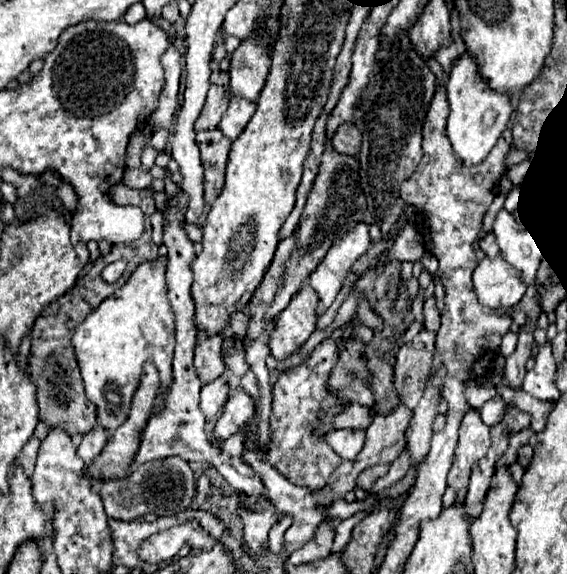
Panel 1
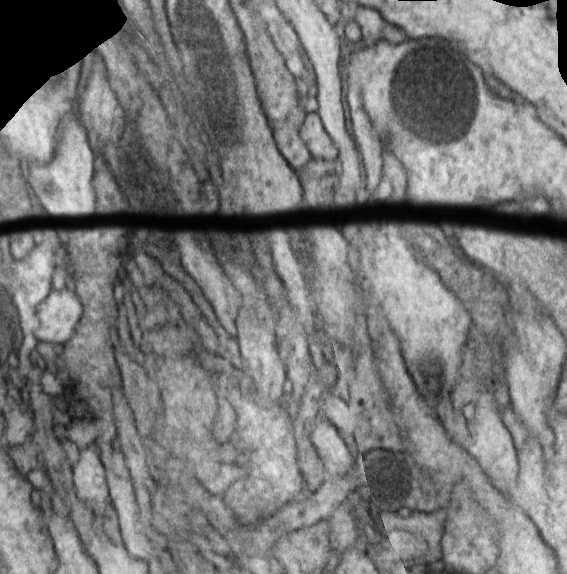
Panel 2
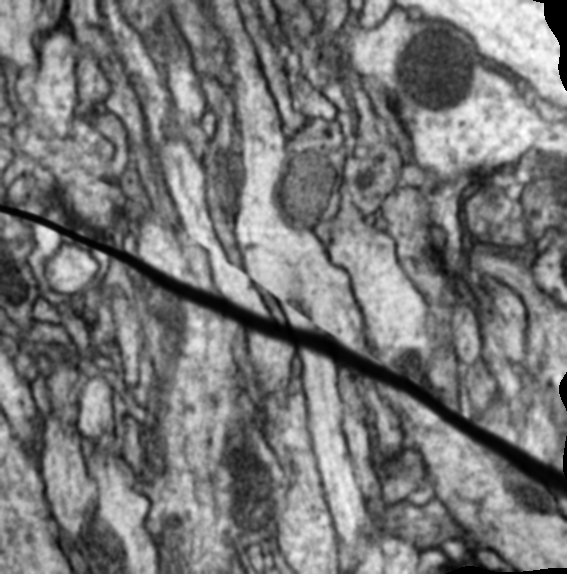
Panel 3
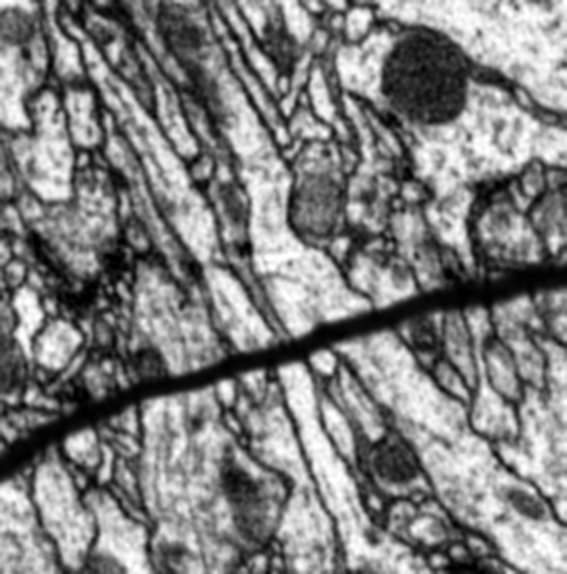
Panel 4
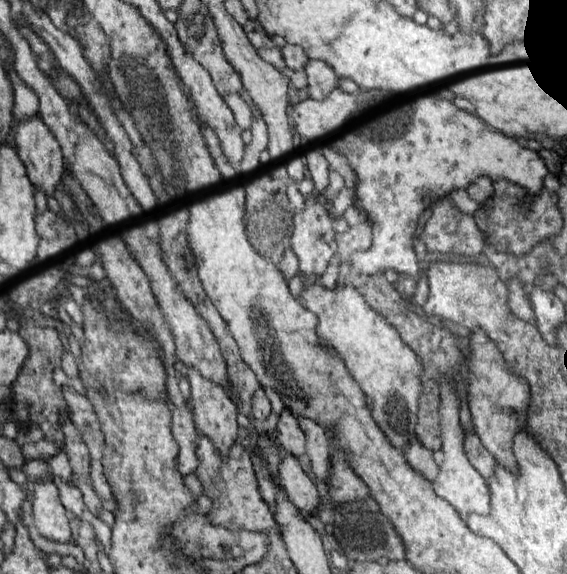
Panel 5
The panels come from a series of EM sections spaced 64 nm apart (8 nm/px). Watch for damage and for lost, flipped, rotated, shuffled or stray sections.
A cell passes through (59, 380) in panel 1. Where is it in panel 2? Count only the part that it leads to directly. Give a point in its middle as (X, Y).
(486, 299)

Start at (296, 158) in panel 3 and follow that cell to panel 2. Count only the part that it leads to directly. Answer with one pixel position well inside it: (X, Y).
(320, 179)

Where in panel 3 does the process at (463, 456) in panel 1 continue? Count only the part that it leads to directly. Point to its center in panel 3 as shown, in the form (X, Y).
(96, 417)

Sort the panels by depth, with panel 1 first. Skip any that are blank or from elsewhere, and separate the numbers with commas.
1, 2, 5, 4, 3

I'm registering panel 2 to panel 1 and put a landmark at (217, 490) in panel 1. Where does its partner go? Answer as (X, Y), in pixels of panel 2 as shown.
(347, 516)

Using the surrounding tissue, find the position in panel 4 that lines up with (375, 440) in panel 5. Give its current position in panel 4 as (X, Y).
(406, 369)

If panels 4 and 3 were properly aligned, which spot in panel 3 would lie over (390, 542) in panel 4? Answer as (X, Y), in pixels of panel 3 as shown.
(386, 543)

